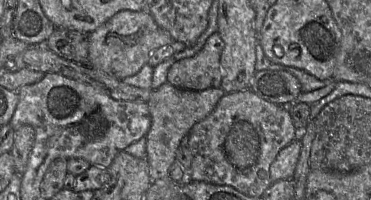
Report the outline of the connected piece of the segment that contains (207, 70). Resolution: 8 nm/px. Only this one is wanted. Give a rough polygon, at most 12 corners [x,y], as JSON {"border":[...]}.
{"border":[[212,33],[198,53],[170,67],[167,82],[220,87],[223,46]]}

